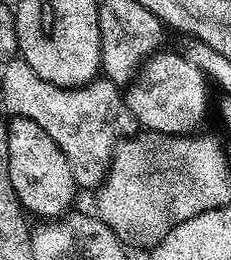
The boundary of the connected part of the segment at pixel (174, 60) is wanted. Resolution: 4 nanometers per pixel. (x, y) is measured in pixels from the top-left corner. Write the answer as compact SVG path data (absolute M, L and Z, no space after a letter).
M160 49L139 64L133 78L126 84L125 111L148 132L188 136L207 115L207 87L208 80L204 79L197 65L189 65L178 50Z

